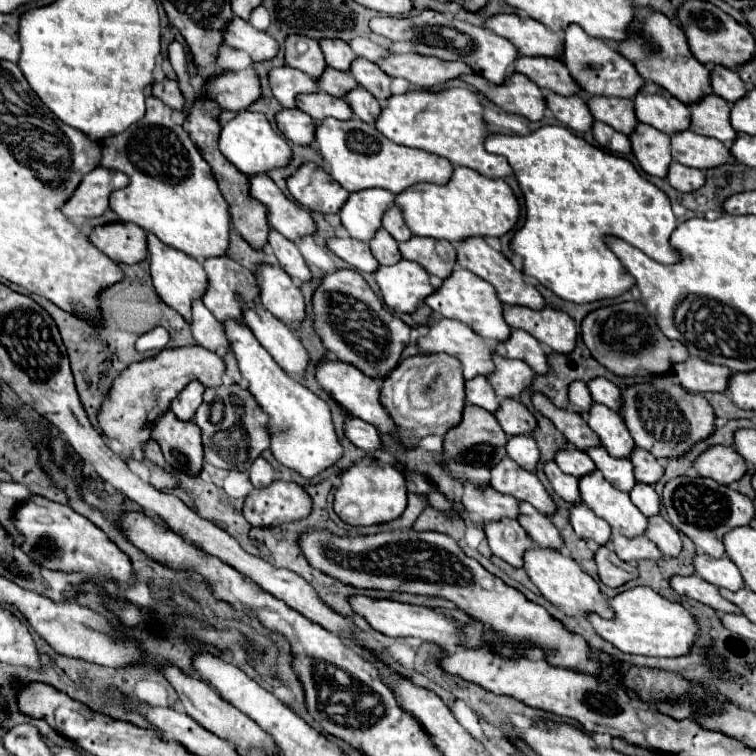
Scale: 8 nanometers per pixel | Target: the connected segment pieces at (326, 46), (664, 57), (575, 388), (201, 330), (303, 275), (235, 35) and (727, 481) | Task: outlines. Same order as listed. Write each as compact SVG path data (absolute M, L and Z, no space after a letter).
M323 39L319 45L321 45L321 51L325 55L327 65L333 67L333 69L349 71L351 63L357 59L353 49L341 39Z
M637 7L637 23L633 25L631 35L619 43L621 55L627 57L639 71L645 81L653 81L667 89L673 97L679 97L685 105L699 101L703 93L713 93L711 89L711 71L695 61L687 37L679 25L673 25L663 13L651 11L647 7Z
M573 381L569 387L569 403L571 403L571 411L583 415L591 409L593 399L589 399L589 389L587 385L583 385L581 381Z
M195 301L193 303L193 323L191 323L191 331L193 331L193 337L195 341L209 349L209 351L219 351L219 353L225 353L229 351L229 339L225 335L225 327L219 325L219 321L211 315L211 311L201 303L201 301Z
M275 229L269 233L269 245L273 247L275 257L279 259L281 267L285 269L285 273L293 279L299 279L301 283L311 281L311 271L303 259L303 255L299 253L297 245L289 239L285 239L281 233L277 233Z
M235 17L227 25L225 43L233 49L247 51L253 61L269 61L279 51L279 43L271 35L251 27L247 21L243 21L239 17Z
M713 445L703 451L693 467L701 477L711 477L723 485L731 485L747 473L745 459L733 447L723 445Z

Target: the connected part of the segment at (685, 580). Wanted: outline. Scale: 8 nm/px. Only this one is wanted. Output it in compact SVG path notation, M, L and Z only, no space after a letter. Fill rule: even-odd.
M677 575L677 577L671 579L671 587L679 595L695 599L695 601L699 601L703 605L709 605L715 611L721 611L721 613L741 613L741 609L737 605L733 605L725 597L721 597L717 587L713 587L711 583L699 579L697 575L691 575L691 577L679 577Z

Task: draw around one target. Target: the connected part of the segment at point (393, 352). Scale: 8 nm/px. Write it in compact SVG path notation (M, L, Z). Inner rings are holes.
M341 269L325 275L321 287L313 295L313 315L313 325L323 345L339 361L355 365L361 373L373 379L385 379L397 367L399 357L409 343L411 329L381 303L357 271Z

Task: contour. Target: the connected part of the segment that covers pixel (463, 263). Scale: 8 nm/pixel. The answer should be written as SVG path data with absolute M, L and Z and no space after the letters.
M471 237L471 239L463 241L463 243L457 243L455 249L457 249L457 265L463 267L463 269L467 269L467 271L471 271L471 273L475 273L475 275L479 275L481 279L489 281L497 289L499 299L503 303L507 303L507 305L519 305L519 307L529 307L529 309L535 309L535 311L541 311L545 307L543 295L533 285L529 285L525 281L525 275L519 269L515 269L513 263L503 253L491 249L485 243L485 239Z

